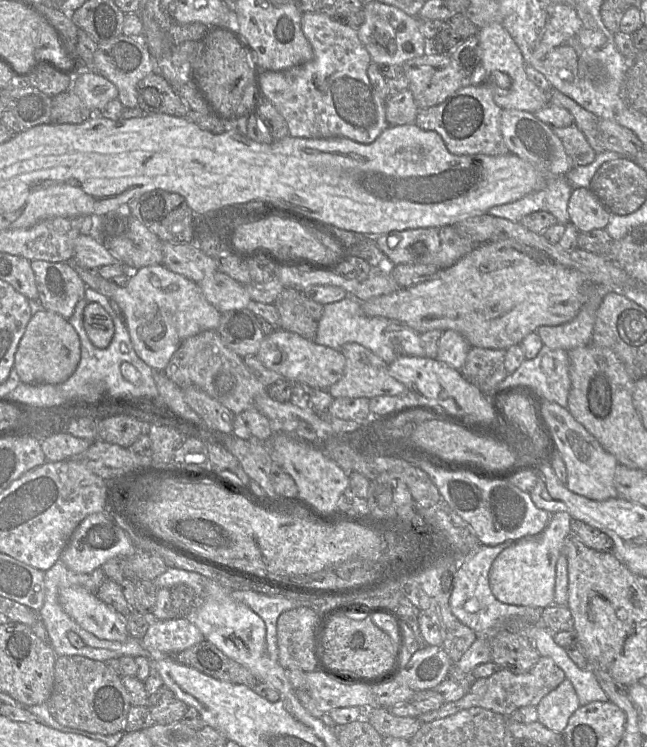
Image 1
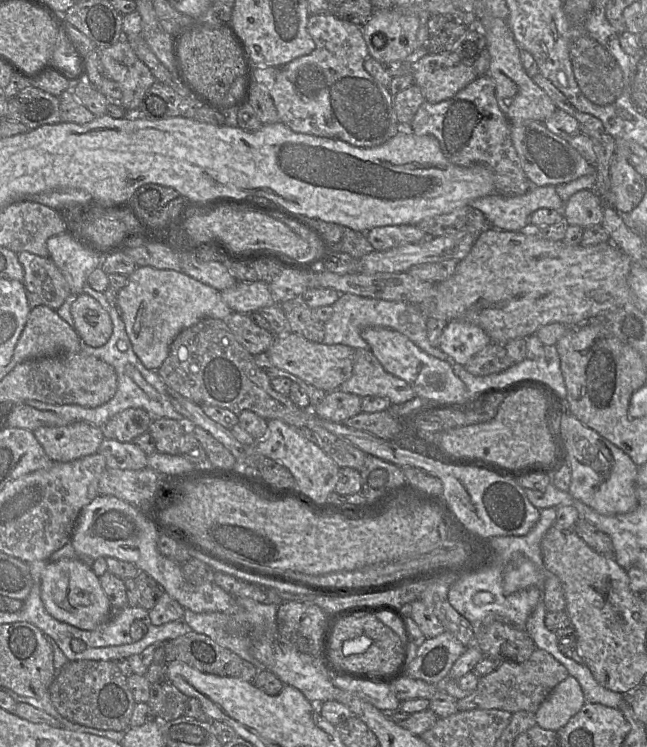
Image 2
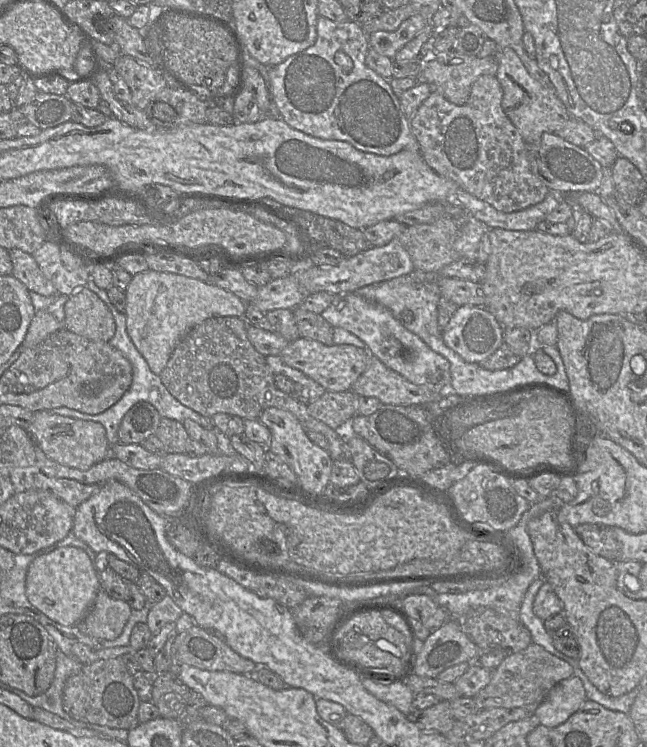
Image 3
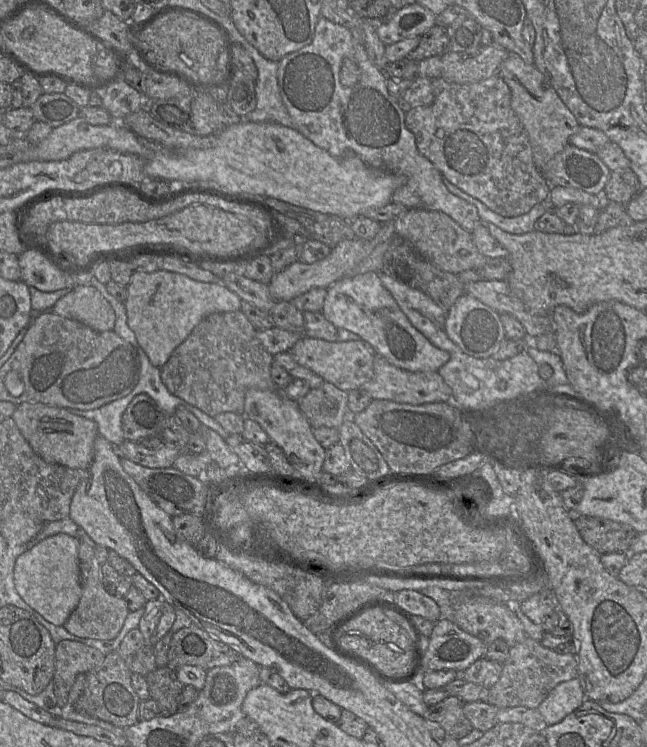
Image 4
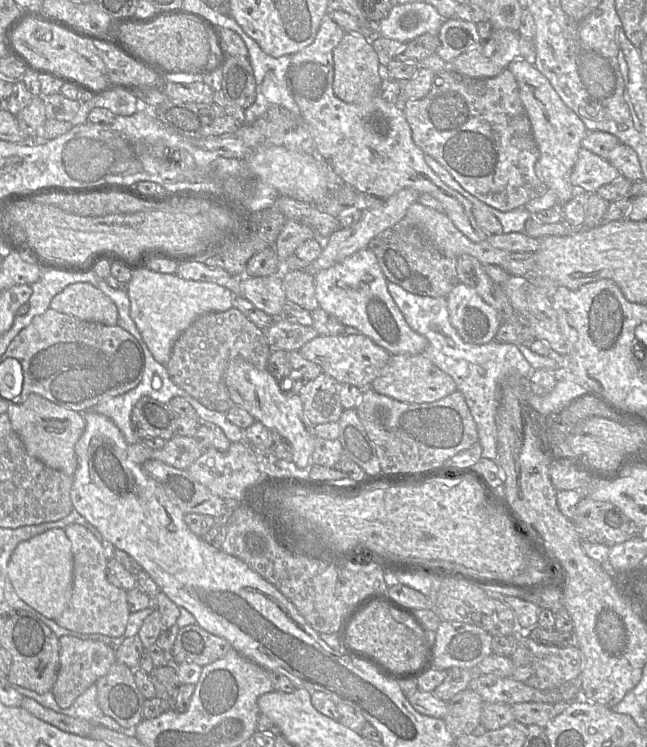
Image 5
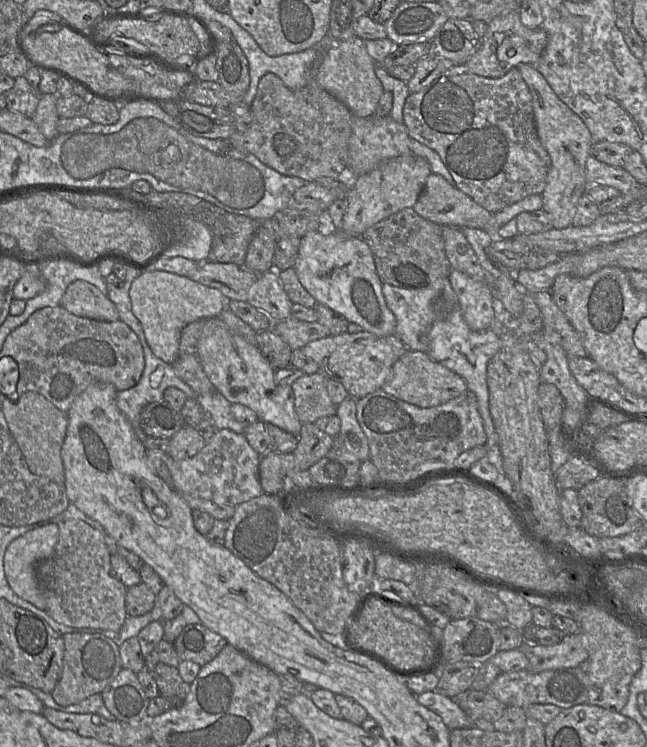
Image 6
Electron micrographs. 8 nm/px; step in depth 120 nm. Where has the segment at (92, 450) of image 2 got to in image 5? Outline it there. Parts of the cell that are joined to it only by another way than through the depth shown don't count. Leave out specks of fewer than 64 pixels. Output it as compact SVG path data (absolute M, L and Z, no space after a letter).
M29 394L23 402L7 405L6 414L27 453L47 467L73 476L78 465L75 445L86 428L83 414L59 406L38 394Z

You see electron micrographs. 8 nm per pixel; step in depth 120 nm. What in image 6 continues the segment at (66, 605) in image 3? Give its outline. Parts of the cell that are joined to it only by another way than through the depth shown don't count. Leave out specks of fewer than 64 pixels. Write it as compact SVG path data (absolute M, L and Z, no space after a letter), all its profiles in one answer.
M51 523L19 536L7 547L4 555L4 572L10 588L20 598L41 610L46 610L46 600L39 588L35 574L36 564L52 556L59 539L59 527Z

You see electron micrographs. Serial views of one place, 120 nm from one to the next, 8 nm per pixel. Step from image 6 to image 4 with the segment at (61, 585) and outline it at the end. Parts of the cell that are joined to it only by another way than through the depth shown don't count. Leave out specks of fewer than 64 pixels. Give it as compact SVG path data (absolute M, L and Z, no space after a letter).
M79 541L79 568L81 575L81 597L77 607L71 613L63 627L71 634L82 638L112 640L120 632L130 612L127 602L122 597L109 594L101 577L101 564L96 558L95 549Z

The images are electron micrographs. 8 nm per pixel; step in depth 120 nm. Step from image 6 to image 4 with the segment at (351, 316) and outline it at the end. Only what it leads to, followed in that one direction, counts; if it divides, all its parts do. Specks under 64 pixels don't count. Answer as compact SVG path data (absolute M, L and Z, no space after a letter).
M366 272L345 276L327 288L323 316L336 328L344 328L368 342L375 352L391 364L411 372L436 372L447 363L447 351L434 346L414 328L390 292L382 285L379 274Z

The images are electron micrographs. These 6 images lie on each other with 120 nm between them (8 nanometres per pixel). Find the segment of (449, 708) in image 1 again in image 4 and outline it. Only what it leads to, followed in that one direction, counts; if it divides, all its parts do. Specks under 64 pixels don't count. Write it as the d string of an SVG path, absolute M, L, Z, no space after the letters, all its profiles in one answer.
M527 636L523 641L511 645L501 675L489 688L486 701L498 708L518 706L537 708L555 686L575 677L577 677L576 655L555 652Z

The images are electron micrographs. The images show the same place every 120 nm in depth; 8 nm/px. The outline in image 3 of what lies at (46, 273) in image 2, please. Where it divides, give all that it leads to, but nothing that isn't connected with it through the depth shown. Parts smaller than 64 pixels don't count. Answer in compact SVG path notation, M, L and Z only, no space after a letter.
M11 249L8 252L13 266L11 275L29 291L42 296L59 294L52 282L44 276L32 255L19 249Z

